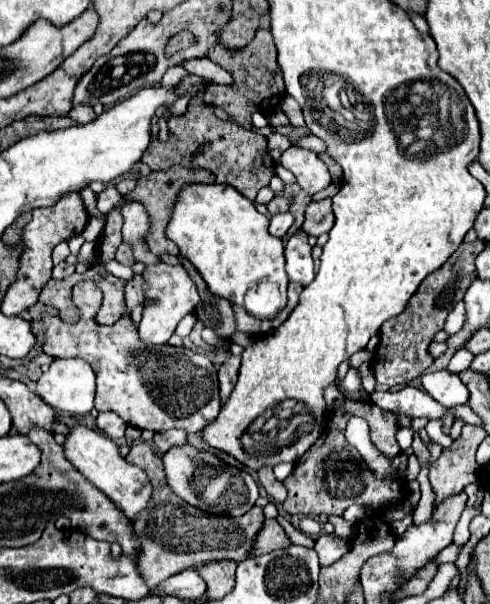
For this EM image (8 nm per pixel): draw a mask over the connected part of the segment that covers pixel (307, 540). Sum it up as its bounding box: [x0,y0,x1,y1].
[276,514,315,548]

